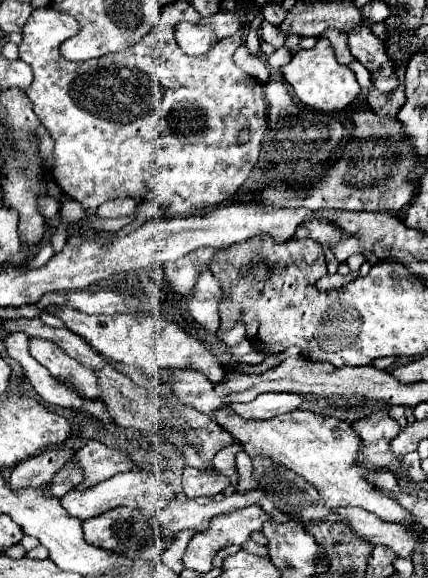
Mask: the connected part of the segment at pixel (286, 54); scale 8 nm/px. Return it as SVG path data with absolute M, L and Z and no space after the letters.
M284 45L284 47L280 47L280 49L270 57L270 65L276 67L276 69L280 69L280 67L284 67L286 63L290 63L290 59L292 59L292 51Z

